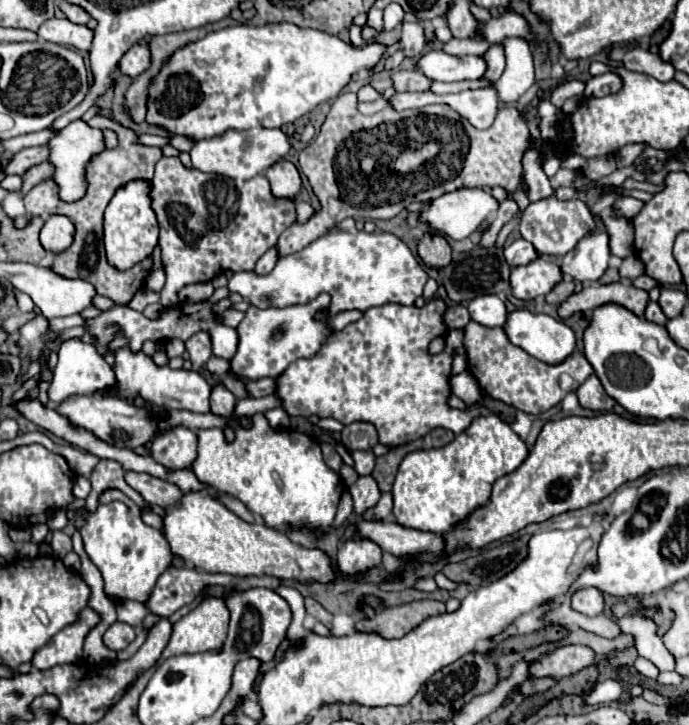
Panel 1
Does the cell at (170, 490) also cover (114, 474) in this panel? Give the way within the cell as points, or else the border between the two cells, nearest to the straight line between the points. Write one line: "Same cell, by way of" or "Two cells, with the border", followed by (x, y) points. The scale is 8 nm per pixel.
Two cells, with the border (125, 471), (125, 482), (134, 491), (138, 491), (148, 503), (165, 508)

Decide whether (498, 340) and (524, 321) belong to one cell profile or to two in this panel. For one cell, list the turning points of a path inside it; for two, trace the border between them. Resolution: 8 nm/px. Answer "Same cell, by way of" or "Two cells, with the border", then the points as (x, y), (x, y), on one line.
Two cells, with the border (504, 326), (508, 339), (514, 345), (521, 347), (532, 357), (548, 365), (564, 363), (577, 350)

